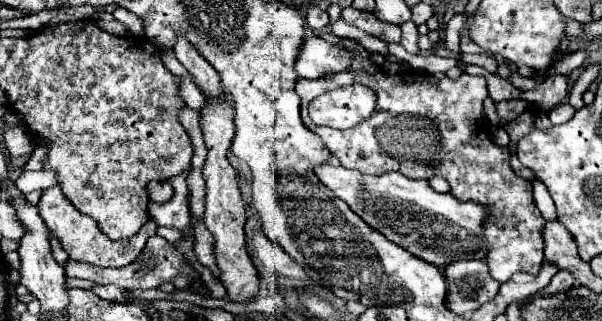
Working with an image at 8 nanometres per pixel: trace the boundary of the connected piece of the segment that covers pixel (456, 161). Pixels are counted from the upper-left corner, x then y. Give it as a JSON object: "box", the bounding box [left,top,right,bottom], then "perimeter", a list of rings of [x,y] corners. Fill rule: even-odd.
{"box":[296,40,544,282],"perimeter":[[[342,40],[342,44],[356,56],[356,64],[352,64],[348,72],[320,80],[298,78],[296,82],[296,94],[302,98],[300,112],[304,126],[322,138],[326,148],[344,168],[356,168],[364,174],[400,172],[406,178],[424,180],[442,176],[448,180],[450,194],[456,200],[476,202],[486,208],[482,232],[488,242],[486,264],[490,268],[490,276],[498,282],[510,280],[516,272],[536,276],[544,260],[544,240],[540,240],[544,218],[534,204],[532,184],[516,176],[510,166],[510,150],[492,144],[488,134],[480,128],[482,104],[488,98],[486,78],[462,72],[460,78],[446,76],[438,80],[432,74],[416,74],[412,70],[390,76],[370,62],[370,54],[362,46],[352,40]],[[356,74],[358,84],[362,82],[376,92],[376,112],[350,130],[332,130],[312,124],[308,104],[328,90],[354,84]]]}

